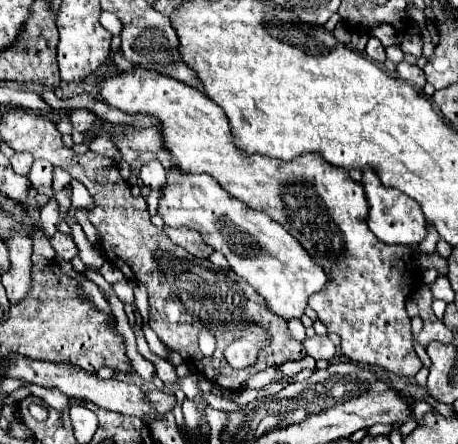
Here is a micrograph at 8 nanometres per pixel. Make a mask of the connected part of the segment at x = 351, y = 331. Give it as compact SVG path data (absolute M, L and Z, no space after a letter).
M136 66L134 72L110 72L104 74L104 78L98 82L98 88L104 102L112 108L120 108L128 114L142 112L160 118L160 132L176 166L180 166L184 172L210 174L230 196L242 200L254 210L266 212L272 220L280 222L304 246L304 250L314 256L314 262L328 272L328 282L318 294L310 296L308 306L318 314L328 332L334 332L342 338L342 352L350 360L380 366L400 378L412 378L422 368L422 362L412 346L410 316L406 312L406 298L418 286L418 270L412 266L414 250L410 246L386 246L384 242L378 242L374 234L370 234L370 228L366 226L366 194L360 182L354 182L346 170L330 166L318 154L300 156L298 162L244 154L233 142L228 119L221 107L202 90L154 70Z

